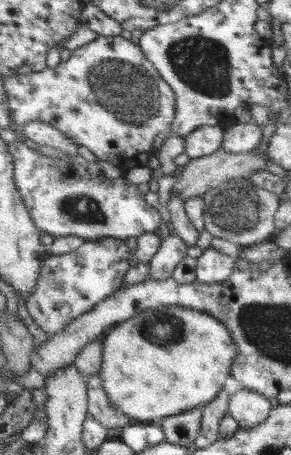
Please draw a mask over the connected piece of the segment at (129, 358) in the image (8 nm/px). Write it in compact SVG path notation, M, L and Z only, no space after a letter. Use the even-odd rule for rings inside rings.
M177 305L160 306L159 308L151 308L148 311L137 313L132 319L124 320L123 323L117 323L114 327L111 327L100 340L103 345L102 357L104 363L99 373L103 379L105 392L107 392L107 396L110 396L111 402L123 414L130 416L134 423L157 423L167 416L183 414L196 406L206 406L217 398L217 395L223 390L225 380L229 376L232 376L232 366L239 354L239 349L232 337L232 332L220 320L217 320L206 312Z

